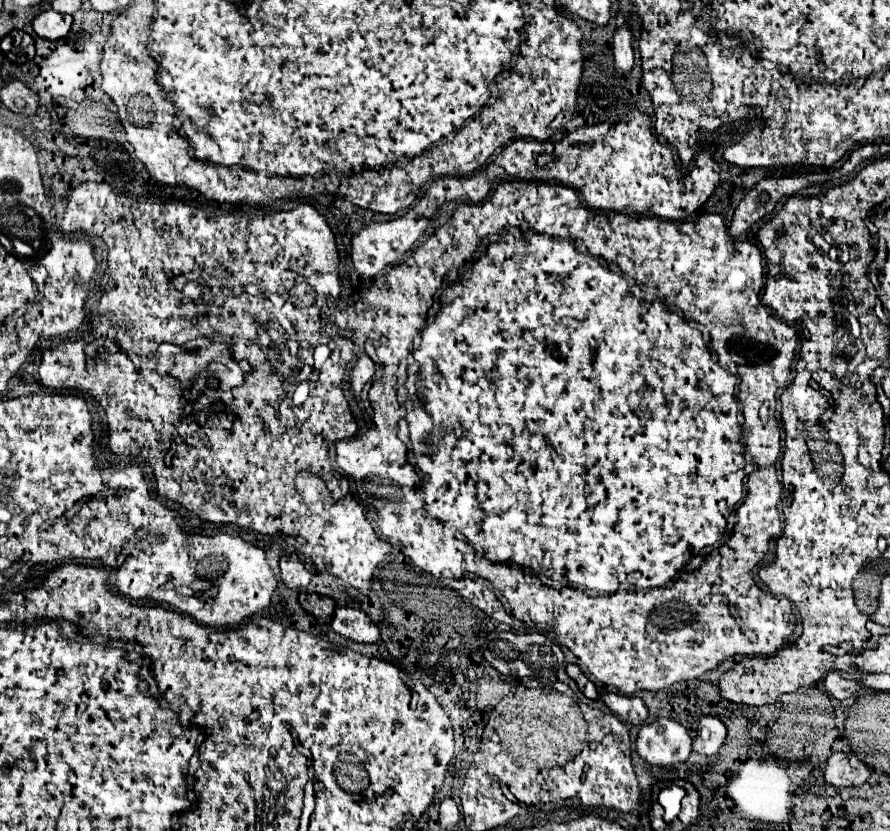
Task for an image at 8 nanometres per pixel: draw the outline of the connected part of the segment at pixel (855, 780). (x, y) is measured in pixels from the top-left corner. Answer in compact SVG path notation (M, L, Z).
M838 752L826 762L824 778L832 786L862 786L870 776L868 766L854 754Z

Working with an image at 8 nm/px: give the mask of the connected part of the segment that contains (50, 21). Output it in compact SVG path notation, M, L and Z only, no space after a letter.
M44 10L40 12L34 22L32 28L40 38L46 40L60 40L70 32L72 26L72 16L64 16L64 14L56 14L54 10Z

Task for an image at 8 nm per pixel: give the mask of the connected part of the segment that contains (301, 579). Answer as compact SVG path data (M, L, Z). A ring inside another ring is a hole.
M284 554L280 558L280 572L282 572L282 582L288 588L306 588L310 584L310 572L302 566L300 558L296 554Z

